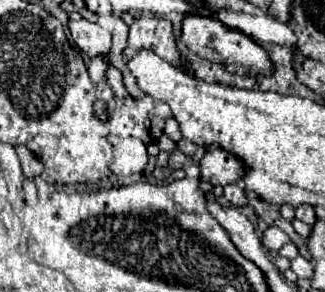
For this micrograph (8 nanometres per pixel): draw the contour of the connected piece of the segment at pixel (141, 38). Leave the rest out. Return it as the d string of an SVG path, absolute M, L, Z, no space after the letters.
M139 18L129 26L129 40L127 48L123 54L123 60L131 58L139 48L151 48L159 58L167 60L169 64L175 64L179 70L185 70L181 66L173 32L171 32L171 22L159 20L159 18Z

